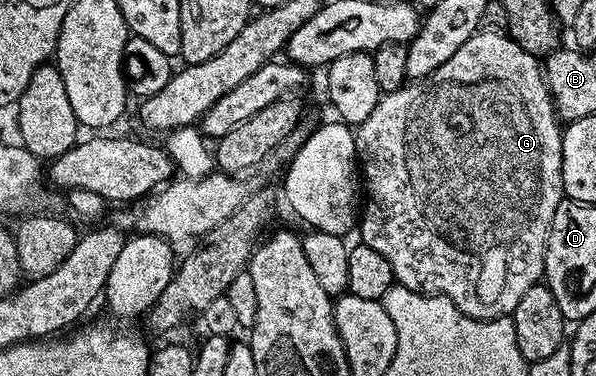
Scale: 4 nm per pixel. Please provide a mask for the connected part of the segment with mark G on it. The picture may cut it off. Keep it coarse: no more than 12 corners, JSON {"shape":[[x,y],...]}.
{"shape":[[481,29],[354,134],[359,242],[471,319],[541,282],[562,120]]}

